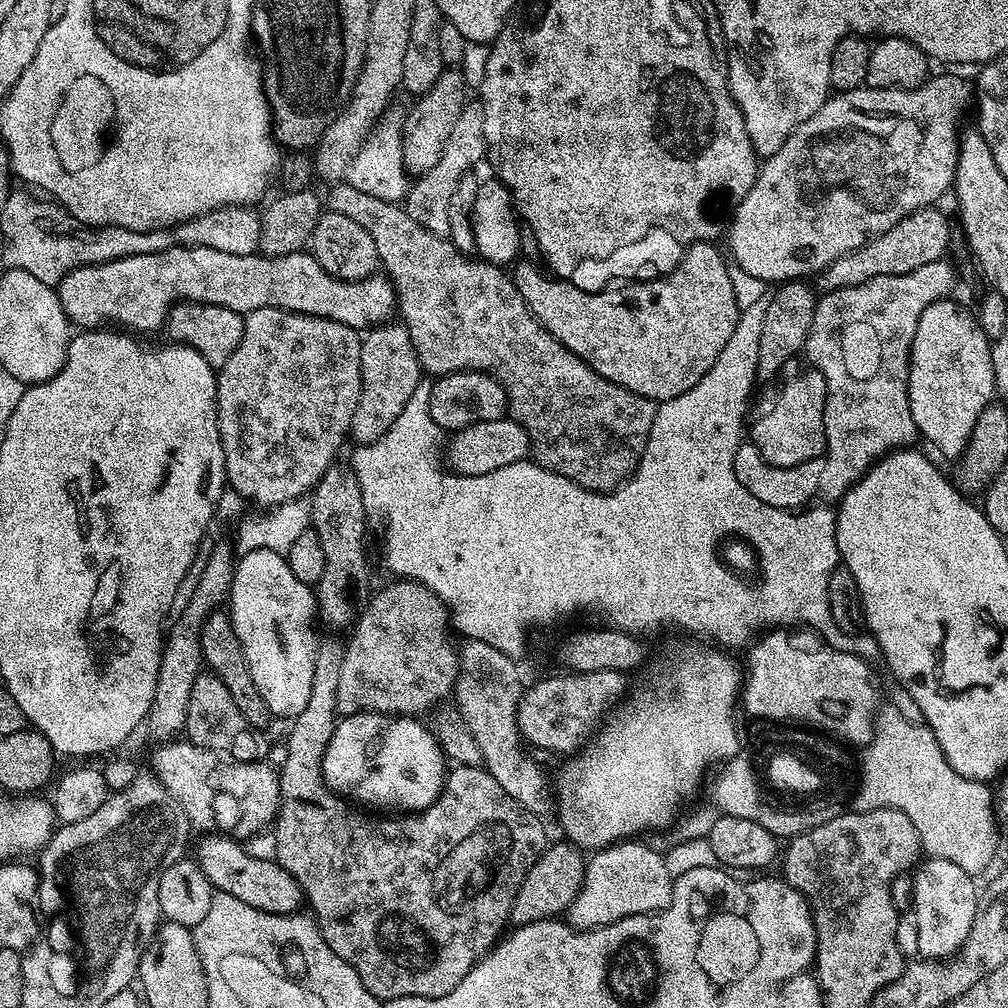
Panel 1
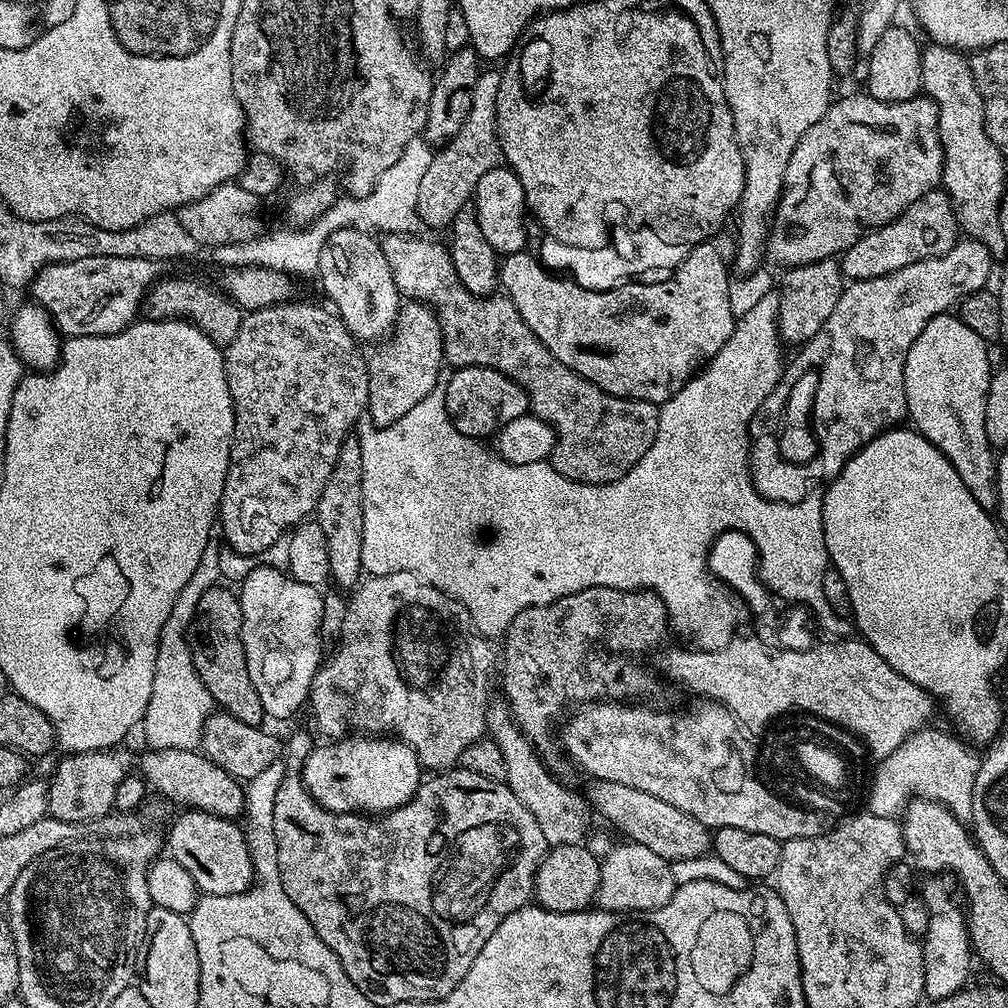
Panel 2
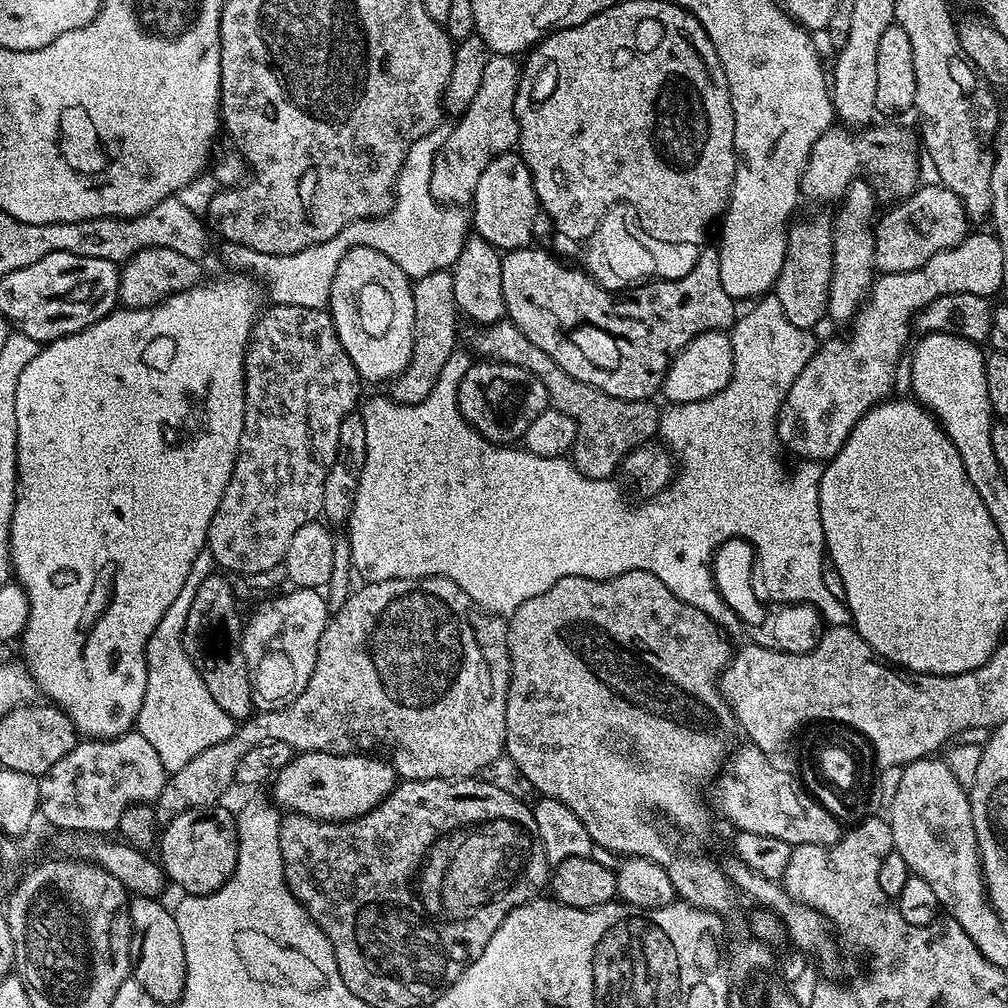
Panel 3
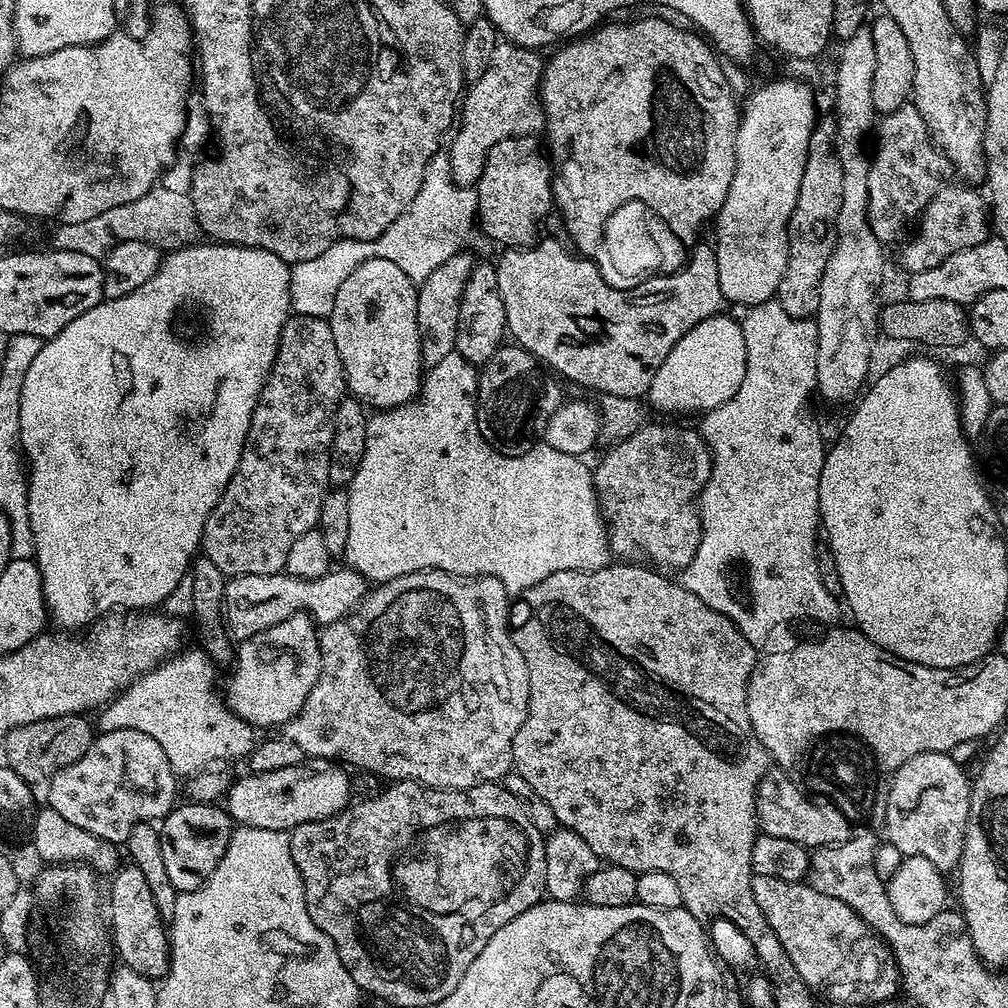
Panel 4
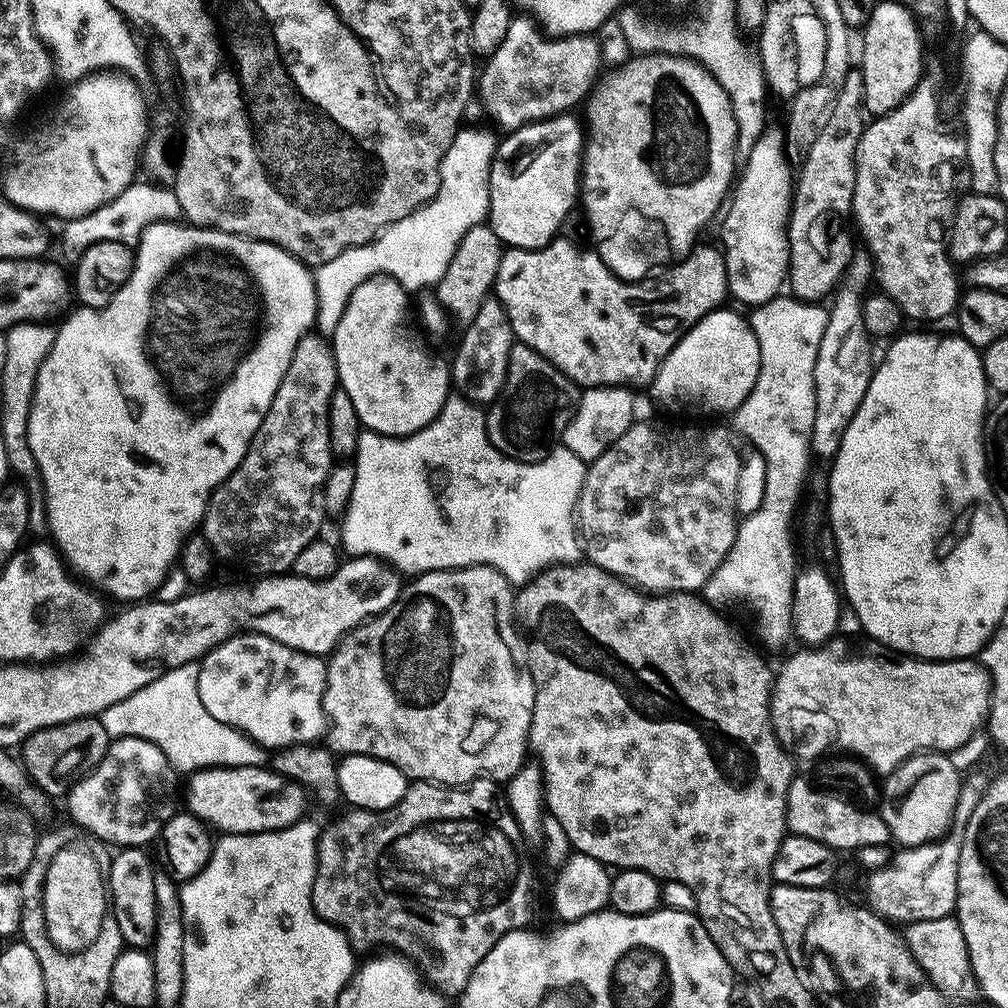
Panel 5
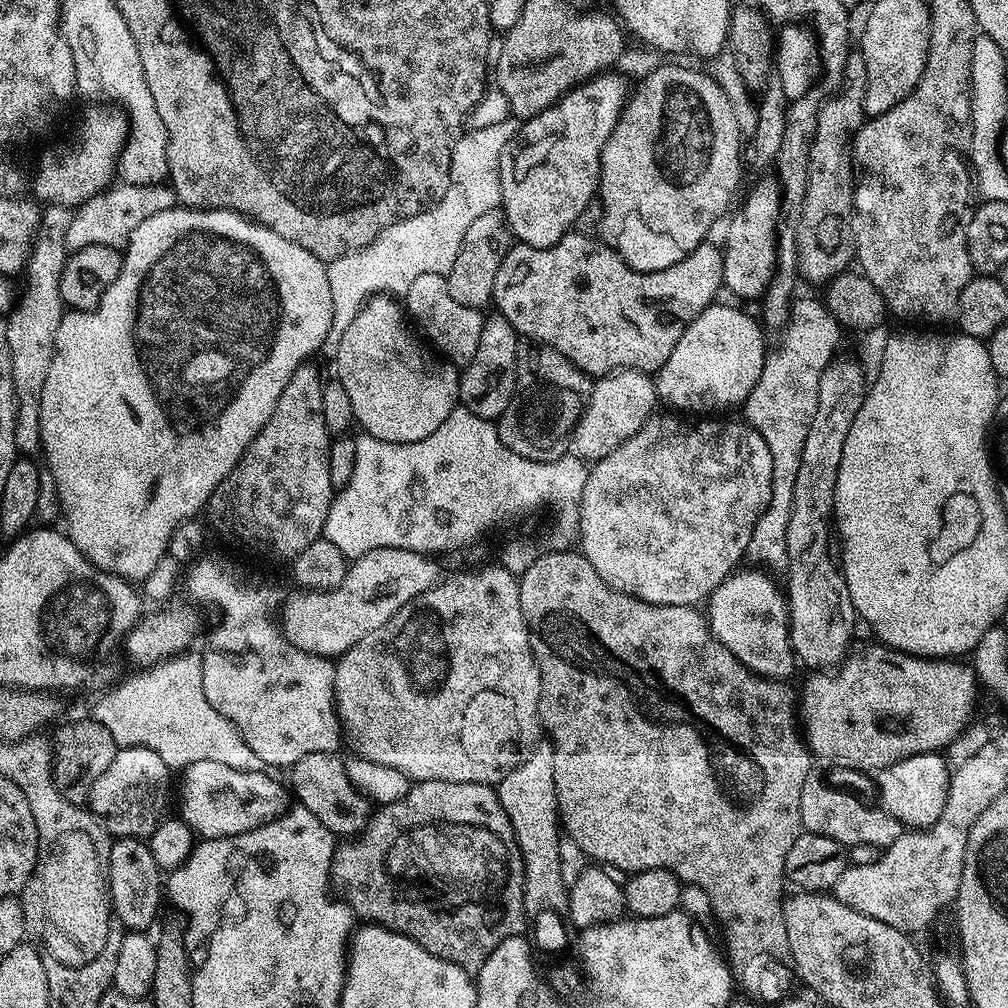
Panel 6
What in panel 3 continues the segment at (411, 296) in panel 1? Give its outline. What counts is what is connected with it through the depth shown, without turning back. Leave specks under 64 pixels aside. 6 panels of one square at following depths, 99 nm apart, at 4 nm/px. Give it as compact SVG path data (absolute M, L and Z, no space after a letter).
M507 318L499 320L497 324L481 324L469 329L467 347L477 357L530 370L539 378L542 386L546 386L549 405L574 418L576 437L570 459L572 465L586 478L607 480L615 477L634 449L657 439L661 409L655 408L652 400L614 398L586 382L578 382L578 378L570 378L570 374L558 367L546 350L538 350L538 346L534 346L534 342L530 342L530 338L526 338L526 334L522 334L522 330L518 330L518 326L514 326Z

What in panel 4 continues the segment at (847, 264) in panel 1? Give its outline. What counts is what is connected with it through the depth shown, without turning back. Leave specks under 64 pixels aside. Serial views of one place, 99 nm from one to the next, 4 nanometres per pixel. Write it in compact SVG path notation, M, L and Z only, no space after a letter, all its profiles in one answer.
M948 182L940 187L920 213L915 225L916 233L915 228L911 233L912 241L910 236L900 252L900 264L905 268L905 273L930 270L930 266L946 262L950 254L958 254L958 250L970 250L970 246L978 246L978 242L986 242L990 238L990 208L985 197L980 197L975 187L955 183Z

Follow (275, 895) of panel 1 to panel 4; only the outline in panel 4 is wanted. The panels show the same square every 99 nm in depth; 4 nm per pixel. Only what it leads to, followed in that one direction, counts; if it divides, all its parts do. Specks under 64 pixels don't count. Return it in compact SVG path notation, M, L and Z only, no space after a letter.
M180 802L164 817L159 829L162 858L170 882L174 882L179 893L193 892L208 881L218 862L222 862L222 854L226 854L226 846L232 837L234 821L223 807L216 804Z

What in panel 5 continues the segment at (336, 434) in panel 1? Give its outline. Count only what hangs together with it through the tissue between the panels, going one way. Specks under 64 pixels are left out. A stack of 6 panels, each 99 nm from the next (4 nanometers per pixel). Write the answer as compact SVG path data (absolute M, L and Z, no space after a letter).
M306 334L294 350L290 370L286 370L242 462L228 480L218 485L208 503L202 534L221 561L253 568L256 574L284 574L291 569L294 558L321 535L320 527L326 521L323 487L334 467L328 415L330 400L337 390L338 370L331 343L319 334Z

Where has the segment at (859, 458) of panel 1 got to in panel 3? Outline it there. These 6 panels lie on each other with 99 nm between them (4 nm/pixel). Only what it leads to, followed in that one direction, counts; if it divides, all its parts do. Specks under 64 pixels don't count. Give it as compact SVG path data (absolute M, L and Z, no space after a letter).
M973 231L958 246L942 250L922 266L909 272L885 272L872 281L868 299L864 301L856 319L851 321L852 337L849 340L828 340L819 345L810 362L798 374L790 394L786 394L784 405L780 407L780 418L776 421L776 434L783 438L804 460L827 462L842 450L850 430L858 426L861 420L875 404L881 403L893 395L892 383L896 380L896 367L900 364L900 355L909 347L908 335L914 332L916 313L922 311L934 298L946 294L969 292L979 296L995 297L996 291L1005 287L1002 282L1002 246L1000 240L991 231Z

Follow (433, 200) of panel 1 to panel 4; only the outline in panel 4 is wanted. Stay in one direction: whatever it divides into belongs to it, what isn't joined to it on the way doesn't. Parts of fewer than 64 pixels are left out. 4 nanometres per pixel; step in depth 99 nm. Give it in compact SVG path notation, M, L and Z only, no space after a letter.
M499 42L494 46L490 66L463 93L456 137L454 132L452 145L446 148L448 169L456 183L476 185L490 150L498 146L498 142L511 136L530 136L545 127L544 106L538 95L542 88L545 63L545 57L535 48L523 48L511 42Z

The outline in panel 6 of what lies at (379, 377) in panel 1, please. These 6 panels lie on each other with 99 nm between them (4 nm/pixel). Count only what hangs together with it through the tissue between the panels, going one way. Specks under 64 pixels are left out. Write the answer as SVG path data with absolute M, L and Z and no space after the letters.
M500 208L486 210L486 214L474 218L470 230L466 230L466 238L462 238L462 246L458 250L458 258L454 258L454 266L446 273L450 286L450 295L454 302L462 302L462 306L487 309L493 303L492 291L494 278L498 278L498 266L506 258L506 254L514 247L514 237L508 228L508 219Z

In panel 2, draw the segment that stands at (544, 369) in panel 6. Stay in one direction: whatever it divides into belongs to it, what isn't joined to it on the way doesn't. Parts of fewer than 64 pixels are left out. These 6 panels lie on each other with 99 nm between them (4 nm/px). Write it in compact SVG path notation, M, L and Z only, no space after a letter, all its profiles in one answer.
M475 364L469 368L458 368L451 373L453 376L447 377L444 389L446 390L446 410L450 414L450 418L454 422L454 426L458 430L462 430L462 434L467 436L475 436L477 438L491 437L502 426L506 426L506 422L514 422L514 418L522 418L529 415L528 395L526 390L522 390L522 386L518 386L518 382L514 382L510 378L506 378L506 374L502 374L498 370L490 370Z

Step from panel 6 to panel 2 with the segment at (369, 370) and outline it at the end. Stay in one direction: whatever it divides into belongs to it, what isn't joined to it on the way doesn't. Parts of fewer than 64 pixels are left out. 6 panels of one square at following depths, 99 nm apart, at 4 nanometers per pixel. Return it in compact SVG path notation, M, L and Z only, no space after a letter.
M358 228L329 231L328 240L322 246L319 276L325 294L332 299L331 307L357 341L383 341L396 327L402 297L398 286L394 286L390 262L386 262L386 254L382 254L380 240L375 235Z

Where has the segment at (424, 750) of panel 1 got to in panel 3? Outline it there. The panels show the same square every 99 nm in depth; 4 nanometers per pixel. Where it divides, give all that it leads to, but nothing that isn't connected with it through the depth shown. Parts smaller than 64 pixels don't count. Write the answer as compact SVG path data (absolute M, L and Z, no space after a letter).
M301 752L293 755L292 761L271 781L270 796L281 809L297 812L315 820L353 820L377 808L397 783L395 768L375 754L339 756L333 752Z

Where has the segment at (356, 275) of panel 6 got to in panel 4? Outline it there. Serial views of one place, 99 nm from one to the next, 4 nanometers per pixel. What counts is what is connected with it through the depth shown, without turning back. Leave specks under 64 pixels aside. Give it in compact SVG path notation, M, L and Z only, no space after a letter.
M441 150L428 164L412 205L382 235L373 240L339 240L330 246L330 250L318 254L318 258L291 265L292 312L298 316L331 317L338 286L342 286L342 282L346 282L346 278L370 258L392 260L412 281L425 280L442 266L442 262L446 262L446 258L467 245L464 243L471 238L477 220L475 187L458 184L452 179L447 151Z

